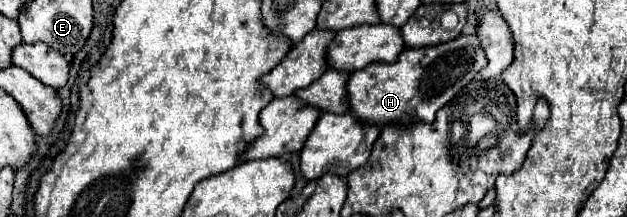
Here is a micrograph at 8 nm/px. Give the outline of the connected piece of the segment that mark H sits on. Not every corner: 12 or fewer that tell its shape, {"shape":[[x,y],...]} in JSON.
{"shape":[[474,35],[350,75],[350,113],[432,123],[486,65]]}

